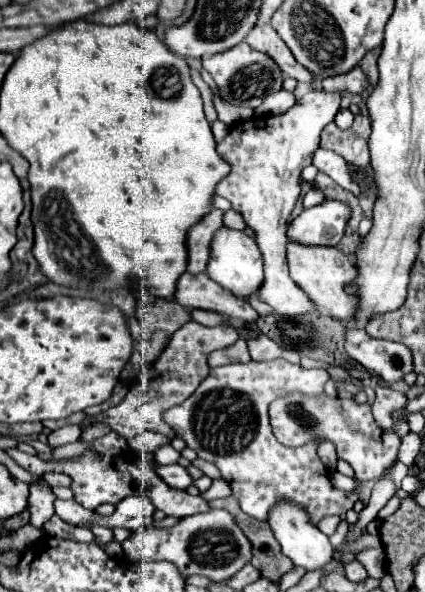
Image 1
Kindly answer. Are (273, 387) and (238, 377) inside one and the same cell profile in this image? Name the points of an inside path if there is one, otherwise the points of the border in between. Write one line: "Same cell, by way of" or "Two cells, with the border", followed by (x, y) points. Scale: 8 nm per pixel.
Same cell, by way of (243, 386)

